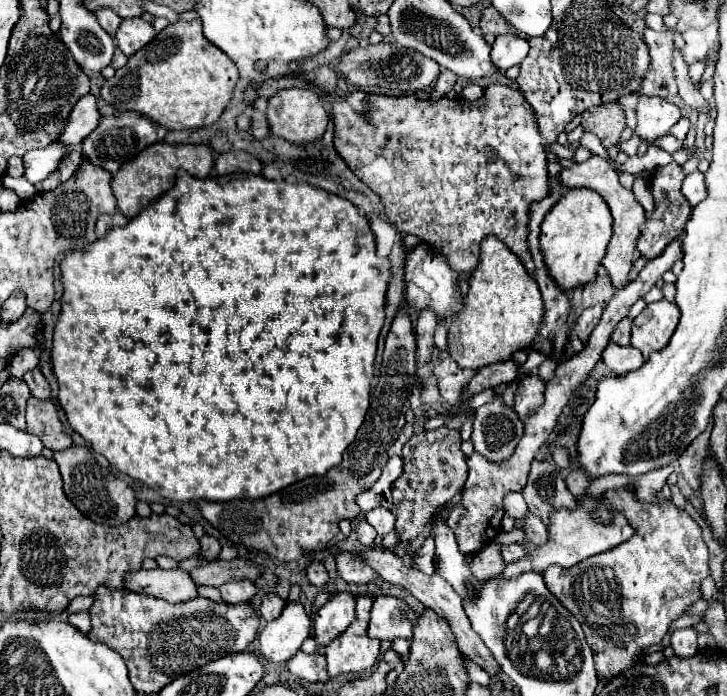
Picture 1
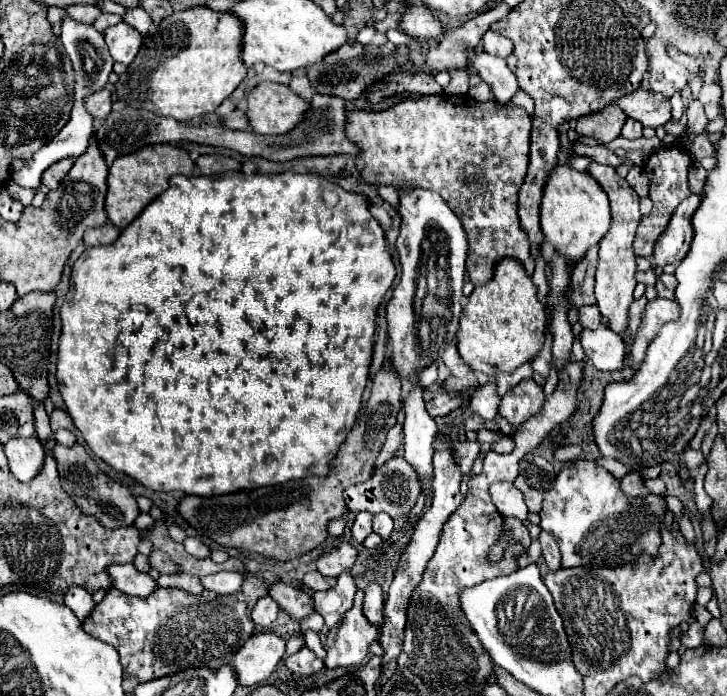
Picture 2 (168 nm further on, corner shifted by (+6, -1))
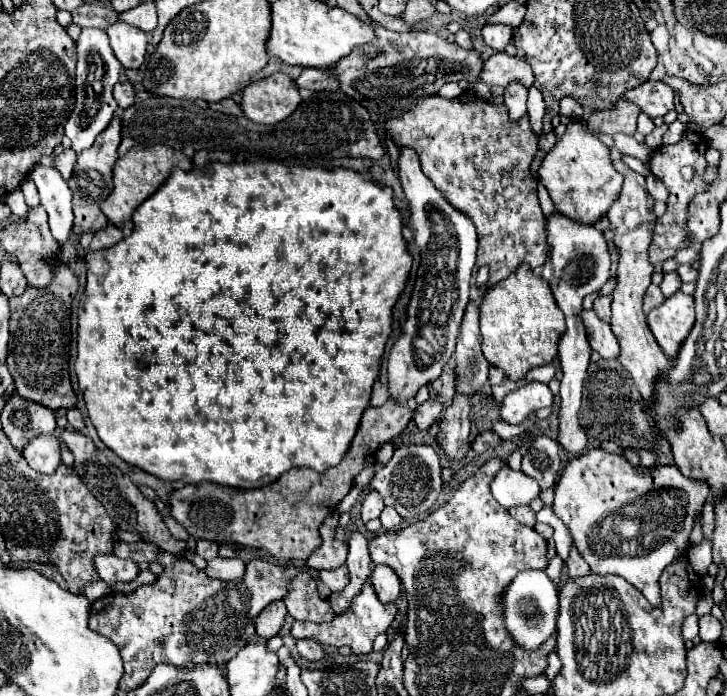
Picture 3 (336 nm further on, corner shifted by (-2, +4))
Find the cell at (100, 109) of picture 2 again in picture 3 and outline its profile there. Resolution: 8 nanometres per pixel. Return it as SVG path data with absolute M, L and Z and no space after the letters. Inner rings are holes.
M118 82L114 88L114 98L118 100L118 106L122 110L126 110L128 106L132 106L136 102L136 90L130 82Z

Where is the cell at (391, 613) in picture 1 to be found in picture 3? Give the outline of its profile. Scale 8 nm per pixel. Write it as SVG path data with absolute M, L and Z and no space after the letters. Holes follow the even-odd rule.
M378 564L374 568L372 576L370 576L370 582L374 584L380 602L392 602L392 600L396 600L400 596L402 582L400 582L400 578L396 576L396 572L390 566Z

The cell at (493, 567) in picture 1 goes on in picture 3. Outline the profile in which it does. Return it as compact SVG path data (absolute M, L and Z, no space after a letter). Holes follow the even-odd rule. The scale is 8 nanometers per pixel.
M512 506L512 510L508 510L512 518L516 518L518 522L526 524L526 526L534 526L536 524L536 514L532 512L530 506Z

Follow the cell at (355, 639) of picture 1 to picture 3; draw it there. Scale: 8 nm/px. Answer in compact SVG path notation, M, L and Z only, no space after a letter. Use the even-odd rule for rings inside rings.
M366 582L358 594L356 600L352 600L350 608L342 614L336 614L334 620L330 624L312 624L312 622L294 622L292 626L292 636L294 638L314 638L322 644L332 644L332 646L350 646L354 650L354 654L368 654L372 650L372 642L378 634L386 632L396 616L398 608L396 608L396 602L388 602L388 604L382 604L378 598L376 598L376 592L374 592L374 586L370 582Z

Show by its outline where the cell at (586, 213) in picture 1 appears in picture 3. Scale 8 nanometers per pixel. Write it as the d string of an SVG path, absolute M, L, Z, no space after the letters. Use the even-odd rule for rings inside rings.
M570 118L570 124L566 126L564 136L558 138L556 146L542 160L542 164L538 168L538 176L540 176L540 182L548 188L556 210L562 212L564 216L568 216L572 220L580 220L580 222L598 222L608 212L608 208L612 206L612 202L616 200L616 196L622 190L622 176L612 166L610 150L596 136L586 132L586 124L580 118Z

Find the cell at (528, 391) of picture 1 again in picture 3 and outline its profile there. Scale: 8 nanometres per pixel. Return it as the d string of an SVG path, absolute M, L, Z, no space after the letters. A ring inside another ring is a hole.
M528 382L526 386L510 392L504 398L500 406L500 418L508 424L520 424L530 412L552 406L552 402L554 402L554 394L550 392L548 384Z

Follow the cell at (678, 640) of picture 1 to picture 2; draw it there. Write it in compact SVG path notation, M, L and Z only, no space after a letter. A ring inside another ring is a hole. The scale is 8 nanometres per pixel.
M694 621L694 623L690 625L690 629L688 629L686 633L682 633L680 641L682 641L682 645L684 645L686 649L694 649L694 647L702 645L702 633L704 633L704 627Z

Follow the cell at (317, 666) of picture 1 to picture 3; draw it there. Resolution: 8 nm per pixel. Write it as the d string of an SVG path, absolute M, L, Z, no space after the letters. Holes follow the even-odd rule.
M296 640L298 652L306 660L320 660L324 656L324 646L318 640Z

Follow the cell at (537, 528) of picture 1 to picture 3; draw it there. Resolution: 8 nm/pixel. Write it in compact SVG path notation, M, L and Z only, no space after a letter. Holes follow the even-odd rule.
M576 548L570 550L570 558L566 560L566 568L568 568L570 578L582 578L582 576L590 574L590 566L584 562L584 558L580 556L580 552Z

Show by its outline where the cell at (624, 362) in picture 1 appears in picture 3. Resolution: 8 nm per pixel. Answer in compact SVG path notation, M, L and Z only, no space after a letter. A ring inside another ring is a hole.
M582 310L582 322L586 326L586 338L592 350L596 350L602 358L620 356L620 344L610 324L602 322L594 310Z

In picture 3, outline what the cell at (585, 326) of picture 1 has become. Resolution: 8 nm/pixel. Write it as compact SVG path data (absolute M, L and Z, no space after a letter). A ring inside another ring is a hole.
M598 296L592 306L596 316L604 322L610 322L610 302L612 302L612 296Z

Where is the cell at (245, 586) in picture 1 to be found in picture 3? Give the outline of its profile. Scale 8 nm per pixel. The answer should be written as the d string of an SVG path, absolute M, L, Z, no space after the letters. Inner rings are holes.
M212 558L204 572L210 576L210 578L218 578L218 580L240 580L244 576L244 562L240 558Z

